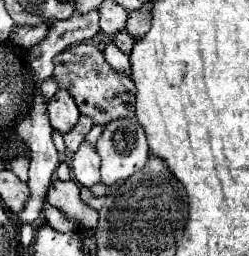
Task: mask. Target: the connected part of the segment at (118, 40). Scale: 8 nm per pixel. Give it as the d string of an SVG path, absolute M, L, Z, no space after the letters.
M121 32L121 34L117 34L117 36L113 36L113 40L115 40L115 44L125 52L125 54L131 54L131 48L133 48L133 44L137 42L133 36L129 36L129 32Z

